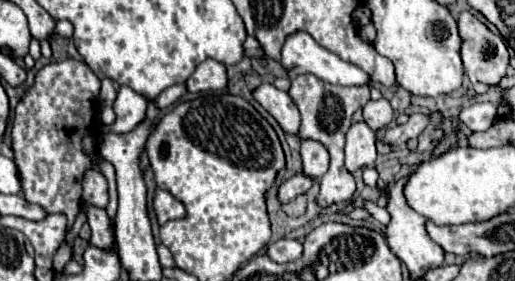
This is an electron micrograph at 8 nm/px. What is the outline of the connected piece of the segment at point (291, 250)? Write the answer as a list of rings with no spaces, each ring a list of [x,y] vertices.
[[[276,240],[268,244],[268,256],[278,262],[278,264],[286,264],[286,262],[294,262],[296,258],[300,258],[302,254],[302,244],[298,240]]]

